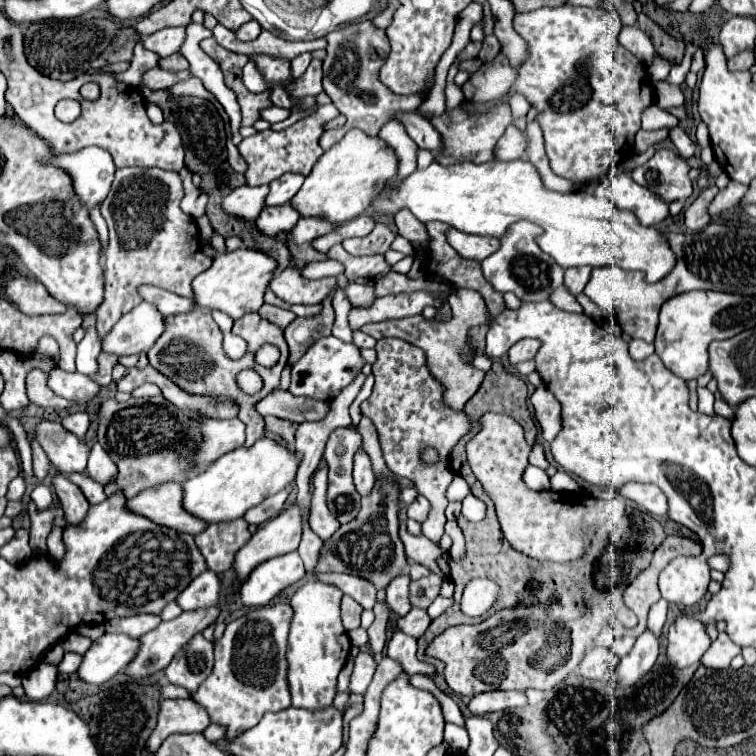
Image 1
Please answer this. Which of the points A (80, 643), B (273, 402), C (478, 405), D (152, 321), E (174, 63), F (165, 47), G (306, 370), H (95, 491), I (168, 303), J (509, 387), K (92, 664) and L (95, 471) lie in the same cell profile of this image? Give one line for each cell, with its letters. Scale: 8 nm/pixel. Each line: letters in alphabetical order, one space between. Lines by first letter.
A
B
C J
D
E
F
G
H
I
K
L

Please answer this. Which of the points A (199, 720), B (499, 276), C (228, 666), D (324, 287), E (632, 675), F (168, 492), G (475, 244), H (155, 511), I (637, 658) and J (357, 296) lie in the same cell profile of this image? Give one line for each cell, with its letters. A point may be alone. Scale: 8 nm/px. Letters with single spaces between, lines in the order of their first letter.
A
B
C
D
E I
F H
G
J

